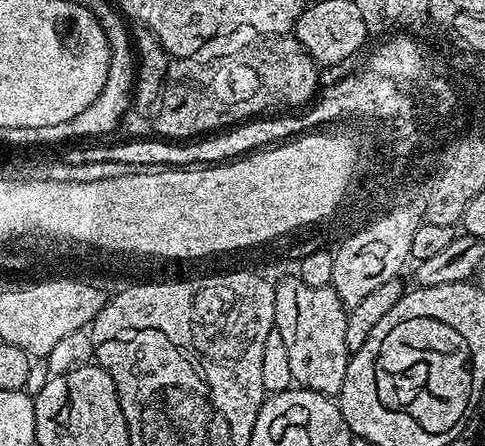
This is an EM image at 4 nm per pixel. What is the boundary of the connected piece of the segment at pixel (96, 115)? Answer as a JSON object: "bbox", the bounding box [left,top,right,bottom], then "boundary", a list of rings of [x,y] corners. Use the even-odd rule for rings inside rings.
{"bbox":[36,24,138,144],"boundary":[[[126,24],[123,28],[106,28],[104,32],[108,38],[108,48],[111,50],[110,66],[107,68],[106,84],[102,88],[102,93],[98,98],[86,106],[77,117],[70,118],[69,121],[50,126],[44,131],[37,133],[36,140],[40,144],[50,142],[62,142],[70,138],[86,138],[88,136],[104,136],[123,123],[123,118],[134,100],[135,79],[138,75],[138,58],[134,54],[132,46],[131,29]]]}

